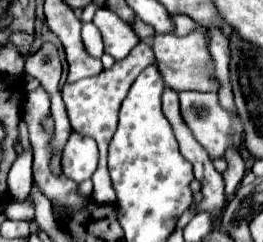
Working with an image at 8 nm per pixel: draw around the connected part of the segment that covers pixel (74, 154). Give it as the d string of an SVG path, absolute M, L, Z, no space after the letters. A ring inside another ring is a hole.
M70 130L68 142L62 150L62 172L74 182L90 180L98 166L98 148L96 142L88 136Z

